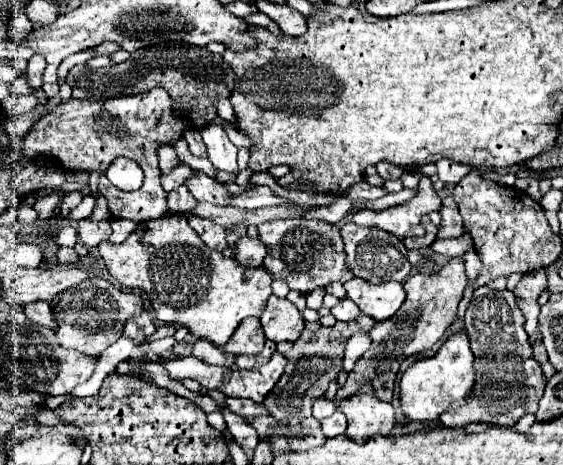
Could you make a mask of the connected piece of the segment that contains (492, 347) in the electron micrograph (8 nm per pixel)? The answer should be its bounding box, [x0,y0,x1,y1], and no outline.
[440,286,546,428]

